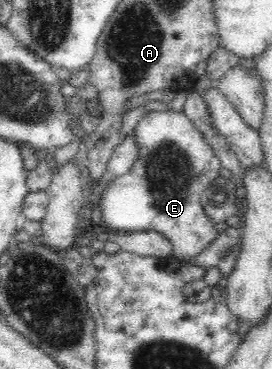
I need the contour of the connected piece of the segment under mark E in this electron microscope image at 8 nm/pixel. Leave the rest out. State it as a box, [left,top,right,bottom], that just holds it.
[100,111,220,259]

